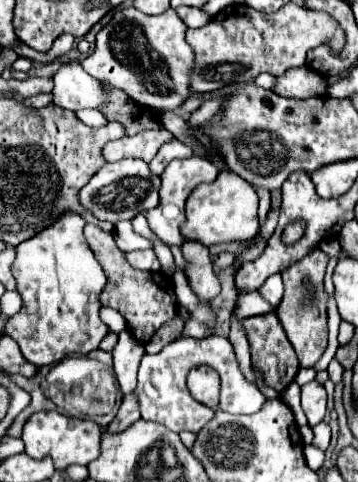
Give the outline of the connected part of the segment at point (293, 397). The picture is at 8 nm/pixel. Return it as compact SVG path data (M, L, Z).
M291 382L291 384L287 386L287 390L281 394L281 400L283 400L287 406L291 406L297 424L303 426L307 420L305 420L305 414L303 414L303 410L301 410L301 404L299 404L299 384L297 384L297 382Z

